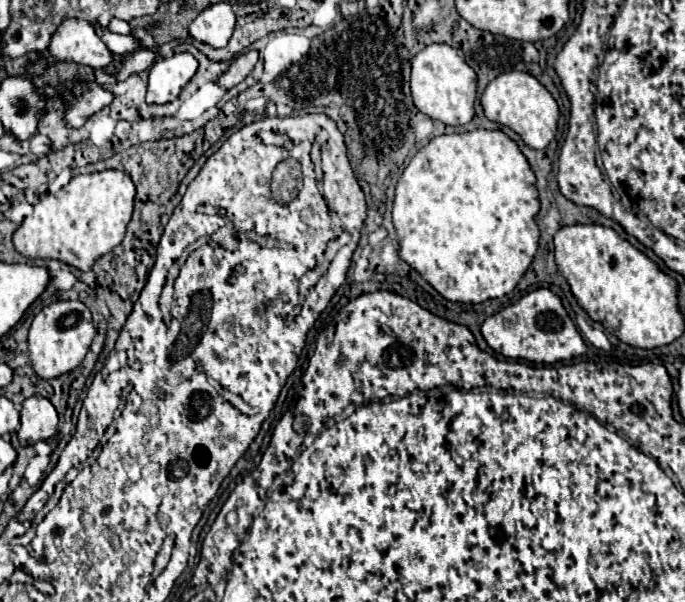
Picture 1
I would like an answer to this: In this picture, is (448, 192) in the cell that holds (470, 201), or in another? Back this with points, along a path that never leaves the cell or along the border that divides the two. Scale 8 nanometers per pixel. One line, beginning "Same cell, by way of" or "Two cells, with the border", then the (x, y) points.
Same cell, by way of (459, 193)

